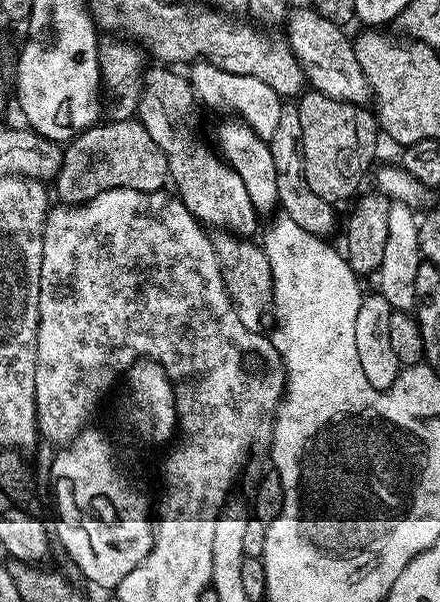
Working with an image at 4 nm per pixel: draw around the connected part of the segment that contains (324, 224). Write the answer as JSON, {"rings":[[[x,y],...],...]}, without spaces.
{"rings":[[[284,105],[282,106],[282,114],[278,117],[278,125],[274,129],[274,137],[268,144],[270,153],[274,157],[274,169],[278,173],[279,206],[282,208],[283,214],[294,217],[294,222],[302,225],[302,229],[306,229],[306,233],[324,237],[327,236],[327,231],[336,223],[337,208],[322,197],[318,197],[318,193],[314,193],[314,189],[310,189],[310,185],[306,185],[304,180],[304,150],[300,147],[301,145],[302,121],[298,121],[298,106]]]}

